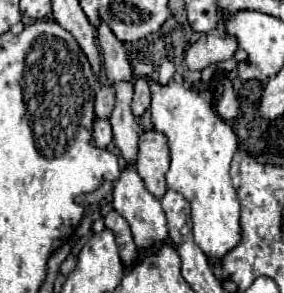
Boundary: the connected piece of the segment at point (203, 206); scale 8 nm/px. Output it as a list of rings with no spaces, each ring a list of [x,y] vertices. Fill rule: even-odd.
[[[140,53],[134,55],[132,67],[136,71],[138,77],[148,79],[150,87],[152,87],[152,125],[156,131],[164,133],[168,137],[170,143],[170,169],[166,173],[166,183],[168,189],[178,191],[180,195],[184,195],[184,199],[190,203],[190,215],[192,215],[192,237],[194,243],[202,249],[202,253],[206,255],[210,267],[220,267],[222,259],[240,243],[242,237],[242,229],[240,229],[240,203],[236,197],[236,191],[232,187],[228,169],[230,169],[230,161],[234,157],[234,153],[238,151],[238,137],[232,131],[232,127],[220,119],[220,115],[214,113],[212,109],[212,99],[214,99],[214,91],[194,91],[194,89],[186,89],[184,85],[178,85],[174,81],[170,81],[168,85],[160,85],[152,79],[152,63],[146,61]]]

